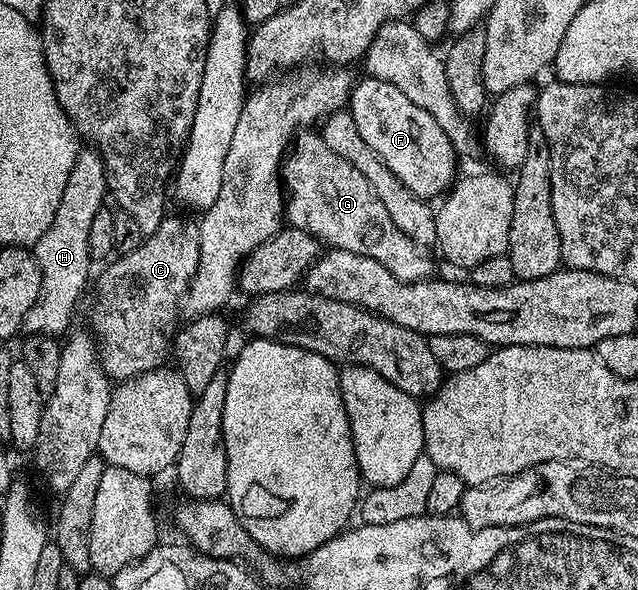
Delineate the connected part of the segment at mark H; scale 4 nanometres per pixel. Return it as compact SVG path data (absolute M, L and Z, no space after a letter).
M83 148L72 167L68 187L64 187L60 207L56 207L56 215L48 231L44 231L42 238L32 246L33 255L42 272L42 286L33 307L26 312L24 329L27 334L46 333L57 338L58 333L65 334L71 328L70 316L86 289L86 280L89 279L92 268L88 251L88 230L92 228L96 211L104 208L105 201L102 200L107 200L107 197L106 168L102 157L93 148Z

